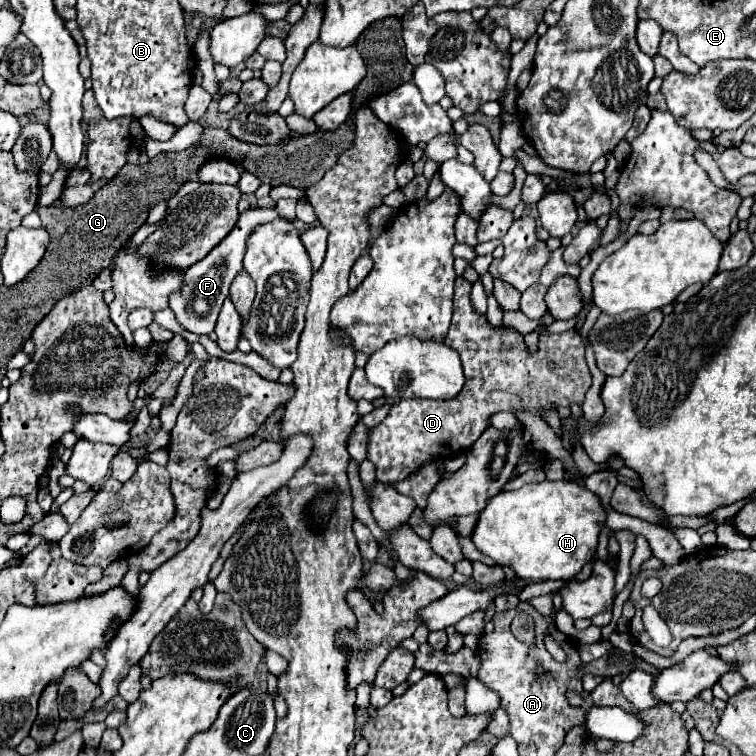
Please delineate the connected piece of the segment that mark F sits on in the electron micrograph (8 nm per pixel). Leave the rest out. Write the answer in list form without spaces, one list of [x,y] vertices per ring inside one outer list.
[[[274,206],[250,208],[250,210],[242,212],[238,218],[238,224],[230,232],[230,236],[226,236],[226,240],[222,240],[222,244],[218,244],[218,248],[214,248],[214,252],[210,252],[210,256],[206,256],[204,260],[200,260],[198,264],[190,266],[184,272],[182,288],[178,292],[172,292],[168,298],[168,306],[174,312],[176,320],[182,324],[182,328],[186,328],[188,332],[194,332],[194,334],[210,334],[214,330],[220,308],[222,308],[224,300],[228,298],[230,284],[232,284],[234,276],[242,270],[242,258],[246,252],[246,236],[258,224],[262,224],[266,220],[274,220],[274,218],[278,218],[278,212]]]

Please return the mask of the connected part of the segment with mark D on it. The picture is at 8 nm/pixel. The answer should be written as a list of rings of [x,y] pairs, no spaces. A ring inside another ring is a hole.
[[[456,278],[454,316],[444,338],[444,344],[462,356],[466,384],[452,400],[400,400],[378,426],[370,428],[368,460],[376,466],[376,478],[382,484],[400,482],[434,458],[450,458],[466,452],[488,428],[488,418],[500,410],[528,410],[540,414],[538,408],[542,406],[558,408],[584,402],[592,376],[584,360],[580,334],[576,330],[542,334],[540,350],[530,354],[516,330],[506,326],[492,328],[486,316],[480,316],[472,308],[470,288],[466,280]],[[548,362],[554,362],[556,368],[550,370]]]

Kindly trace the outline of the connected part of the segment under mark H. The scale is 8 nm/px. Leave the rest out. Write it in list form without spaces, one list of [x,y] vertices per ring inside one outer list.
[[[544,480],[540,484],[526,484],[520,490],[500,492],[498,496],[494,496],[494,500],[490,500],[490,504],[482,510],[478,518],[472,542],[480,552],[494,558],[498,566],[510,566],[522,580],[572,580],[582,570],[582,566],[594,558],[598,536],[604,524],[606,510],[598,494],[576,482]]]

